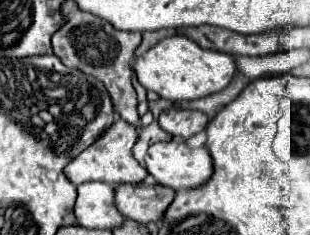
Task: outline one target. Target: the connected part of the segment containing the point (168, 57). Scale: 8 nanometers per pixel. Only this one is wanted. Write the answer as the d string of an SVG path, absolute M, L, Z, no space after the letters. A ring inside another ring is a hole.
M185 36L163 38L145 54L135 58L133 70L143 88L157 92L163 100L171 100L171 102L195 100L219 92L231 82L233 74L237 72L231 54L227 56L217 50L205 50Z

